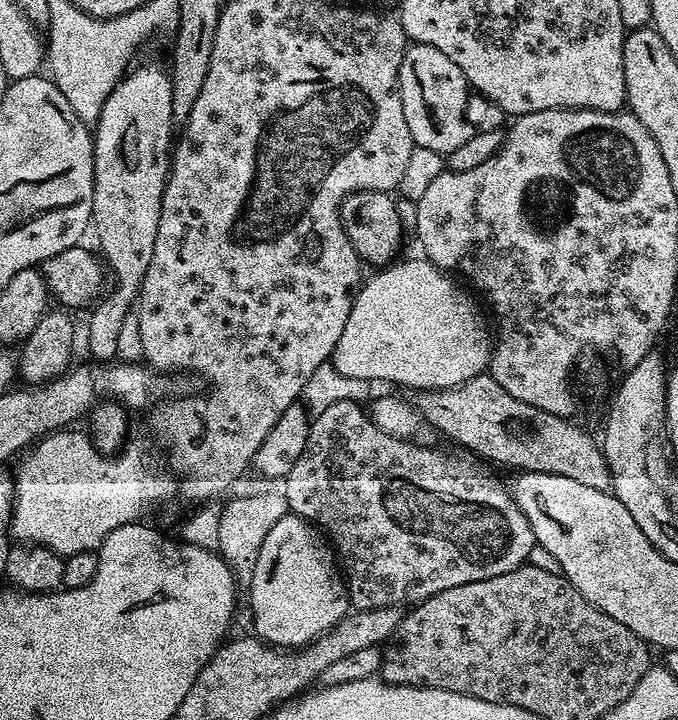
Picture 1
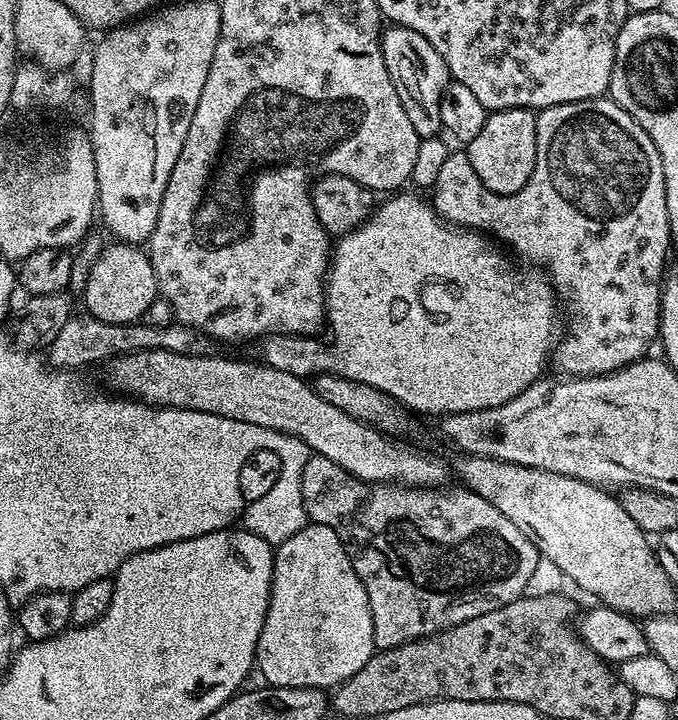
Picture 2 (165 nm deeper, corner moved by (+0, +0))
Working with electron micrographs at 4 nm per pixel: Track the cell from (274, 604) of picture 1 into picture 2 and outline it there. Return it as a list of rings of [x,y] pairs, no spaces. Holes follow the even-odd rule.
[[[308,522],[296,534],[275,545],[272,558],[272,589],[268,599],[266,618],[258,634],[255,671],[265,685],[274,688],[318,688],[335,690],[358,674],[372,653],[377,651],[374,642],[374,618],[366,586],[348,557],[344,543],[330,530],[330,526]]]

